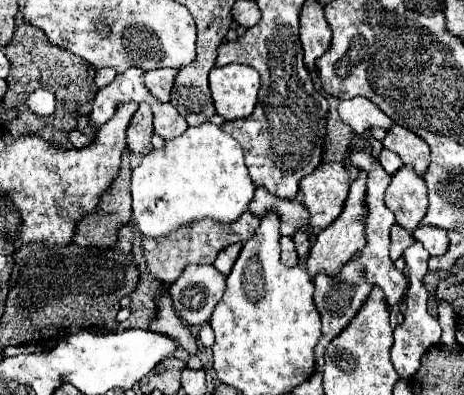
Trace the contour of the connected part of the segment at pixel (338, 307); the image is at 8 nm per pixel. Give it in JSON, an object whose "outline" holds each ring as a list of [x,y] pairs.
{"outline":[[[355,151],[355,161],[353,165],[357,169],[367,171],[367,217],[365,217],[365,225],[367,225],[367,245],[361,249],[361,253],[357,251],[357,257],[353,259],[353,263],[347,263],[341,269],[341,275],[337,275],[337,279],[331,279],[331,275],[325,273],[317,273],[315,277],[315,303],[317,309],[321,313],[321,321],[323,321],[323,337],[315,349],[317,353],[317,371],[323,371],[325,365],[325,347],[331,343],[331,339],[335,335],[339,335],[349,321],[357,315],[357,311],[361,309],[361,305],[365,303],[365,299],[369,297],[373,287],[379,287],[385,293],[385,301],[387,307],[393,309],[405,295],[409,283],[407,277],[403,275],[403,271],[399,271],[393,261],[389,259],[389,229],[395,223],[395,215],[385,207],[383,197],[385,197],[385,189],[391,181],[391,177],[383,171],[381,163],[371,157],[365,151]]]}

